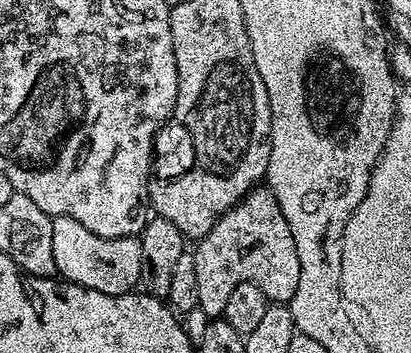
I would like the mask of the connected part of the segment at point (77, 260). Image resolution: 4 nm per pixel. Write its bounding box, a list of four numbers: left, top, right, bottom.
[52,216,140,294]

